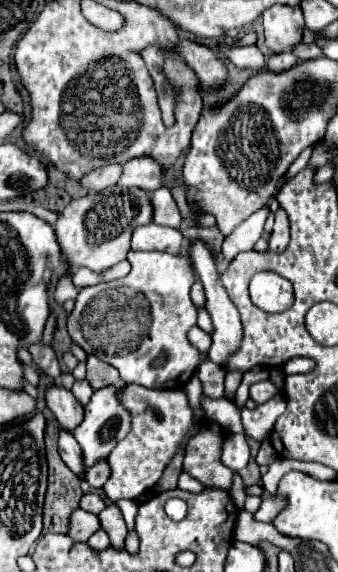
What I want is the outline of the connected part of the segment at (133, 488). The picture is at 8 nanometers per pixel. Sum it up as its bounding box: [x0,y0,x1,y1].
[104,384,200,502]

